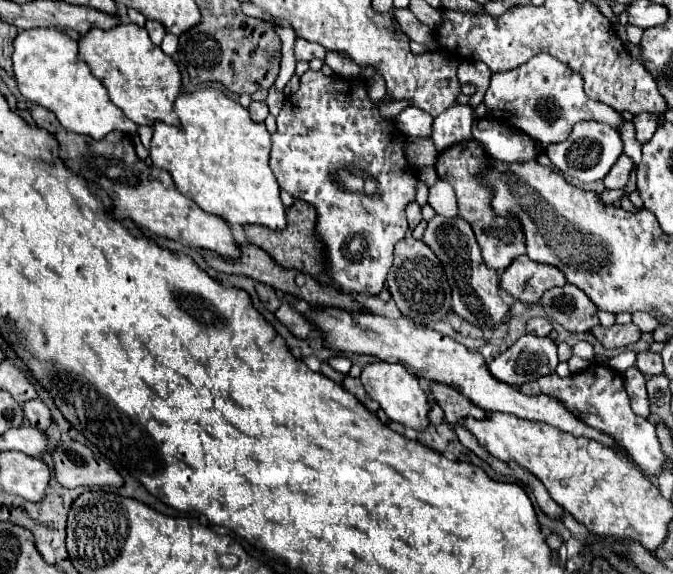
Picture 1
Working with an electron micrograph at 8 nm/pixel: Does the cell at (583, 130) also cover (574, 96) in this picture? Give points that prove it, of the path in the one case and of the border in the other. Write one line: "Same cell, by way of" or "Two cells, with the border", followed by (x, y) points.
Two cells, with the border (543, 148), (552, 143), (565, 141), (578, 121), (594, 120), (598, 121), (598, 123), (605, 123), (619, 131), (620, 137), (624, 142), (624, 154)

